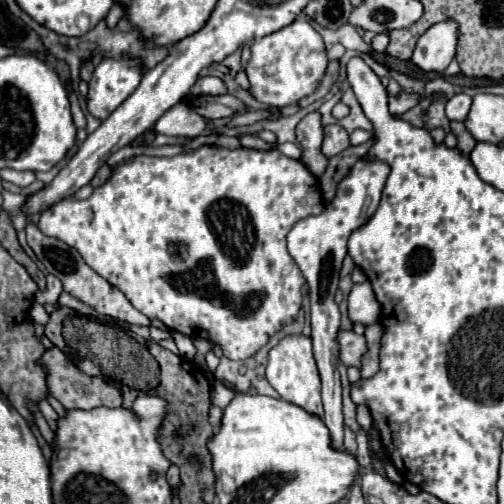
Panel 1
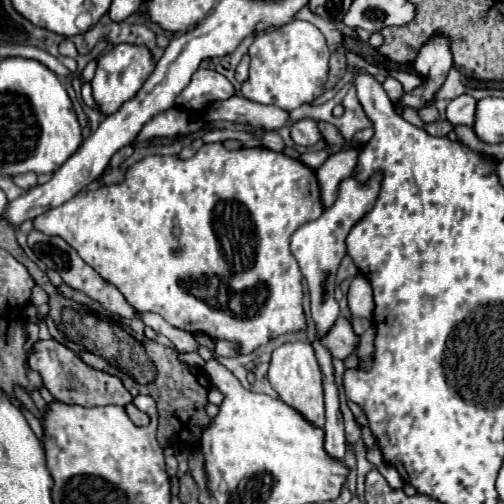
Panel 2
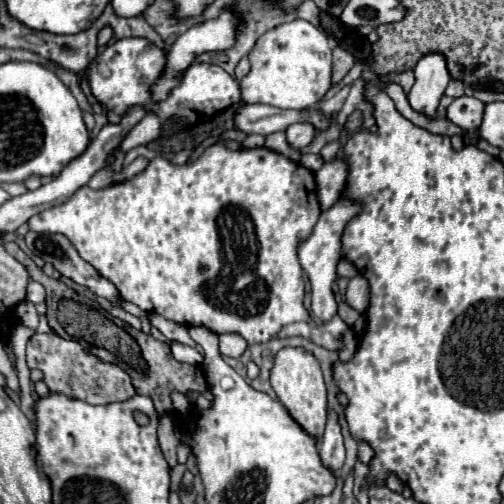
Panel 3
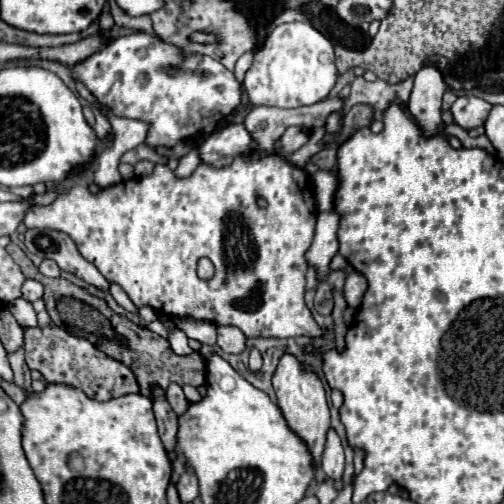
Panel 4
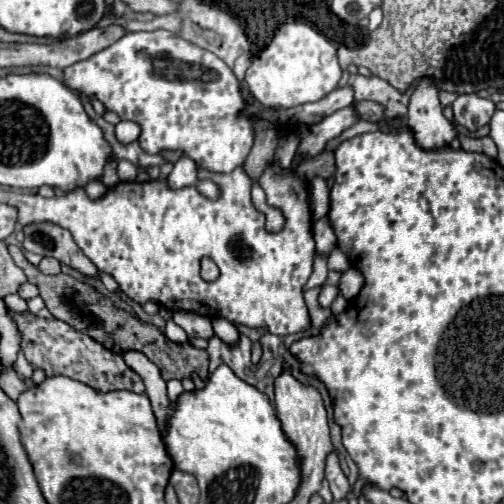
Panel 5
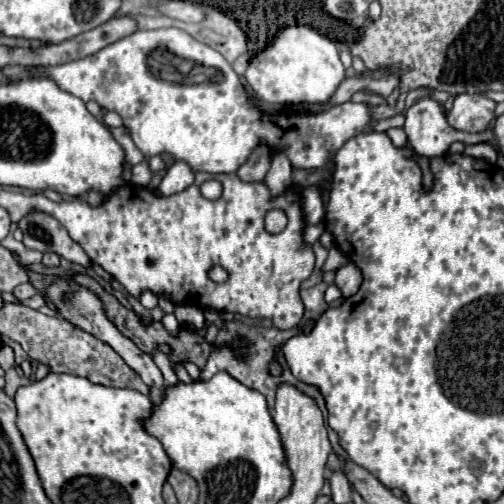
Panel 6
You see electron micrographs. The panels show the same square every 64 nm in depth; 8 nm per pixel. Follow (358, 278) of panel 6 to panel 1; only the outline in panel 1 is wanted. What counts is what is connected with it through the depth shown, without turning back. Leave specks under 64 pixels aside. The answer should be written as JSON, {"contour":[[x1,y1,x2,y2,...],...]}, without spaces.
{"contour":[[368,280,352,286,348,296,348,316,352,322,360,324,374,324,380,320,380,304]]}

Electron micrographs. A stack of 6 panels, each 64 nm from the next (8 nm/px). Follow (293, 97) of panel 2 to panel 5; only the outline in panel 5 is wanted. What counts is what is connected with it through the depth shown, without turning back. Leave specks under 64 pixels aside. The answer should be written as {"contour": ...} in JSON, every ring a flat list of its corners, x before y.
{"contour":[[286,22,276,32,272,42,252,58,246,70,246,84,254,98,268,108,292,108,306,102,318,102,330,94,342,78,336,46,320,32,304,22]]}

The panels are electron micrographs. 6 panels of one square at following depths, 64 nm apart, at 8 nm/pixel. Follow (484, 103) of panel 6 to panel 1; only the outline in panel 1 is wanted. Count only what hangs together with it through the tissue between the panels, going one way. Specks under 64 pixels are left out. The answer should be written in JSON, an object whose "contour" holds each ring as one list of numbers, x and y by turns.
{"contour":[[456,94,446,104,446,116,450,120,464,122,466,116,468,116,468,112,470,112,470,106,472,106,472,98,468,94]]}

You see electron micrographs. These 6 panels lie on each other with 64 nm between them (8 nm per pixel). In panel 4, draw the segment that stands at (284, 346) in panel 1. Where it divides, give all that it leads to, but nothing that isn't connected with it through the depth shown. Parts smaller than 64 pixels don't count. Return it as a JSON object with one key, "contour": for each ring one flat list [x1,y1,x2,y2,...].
{"contour":[[284,354,280,358,276,372,274,372,272,384,276,390,276,404,278,404,284,420,286,420,286,424,300,440,304,440,304,444,308,446,308,452,312,454,314,468,318,470,320,460,322,460,322,452,326,446,326,432,330,428,330,412,328,412,328,402,326,402,322,382,318,380,316,374,306,372,304,366,294,356]]}

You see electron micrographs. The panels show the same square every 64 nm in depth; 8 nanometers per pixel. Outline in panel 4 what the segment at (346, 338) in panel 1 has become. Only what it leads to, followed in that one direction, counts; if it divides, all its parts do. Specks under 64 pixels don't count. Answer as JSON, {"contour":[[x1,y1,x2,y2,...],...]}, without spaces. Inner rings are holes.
{"contour":[[238,156,232,166,228,168,212,168,208,164,198,164,198,168,194,170,194,174,190,178,180,178,176,180,174,172,170,168,166,168,164,164,158,164,154,168,154,172,150,176,144,178,132,178,132,180,124,180,120,184,114,184,110,188,104,188,98,194,90,194,88,186,84,182,76,182,68,192,58,194,56,200,52,204,46,206,30,206,30,210,26,212,26,222,34,222,36,228,52,228,52,230,60,230,70,234,70,238,76,242,80,254,92,262,100,274,108,280,108,282,116,282,122,286,122,290,130,296,130,300,136,304,136,308,142,306,152,306,156,312,168,314,168,316,182,316,182,318,194,318,194,320,208,320,214,324,226,324,226,326,238,326,246,338,256,338,256,336,274,336,274,338,290,338,290,336,322,336,322,328,314,322,310,310,304,304,304,284,306,284,306,270,308,270,308,262,304,258,304,254,308,252,310,244,312,244,312,236,314,236,314,226,316,226,316,204,314,204,314,192,312,192,312,180,308,178,308,174,302,168,294,168,290,162,286,162,280,156],[260,194,266,198,268,206,266,208,258,208,254,196],[206,256,214,262,216,266,216,274,212,280,200,280,196,276,196,264,198,260]]}

